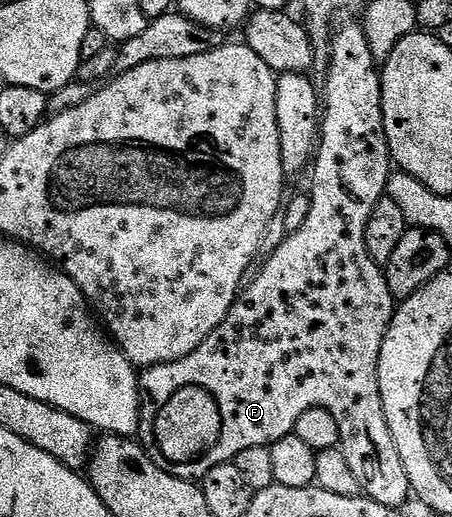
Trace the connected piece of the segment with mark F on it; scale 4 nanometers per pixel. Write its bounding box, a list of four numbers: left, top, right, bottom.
[140,22,396,481]

